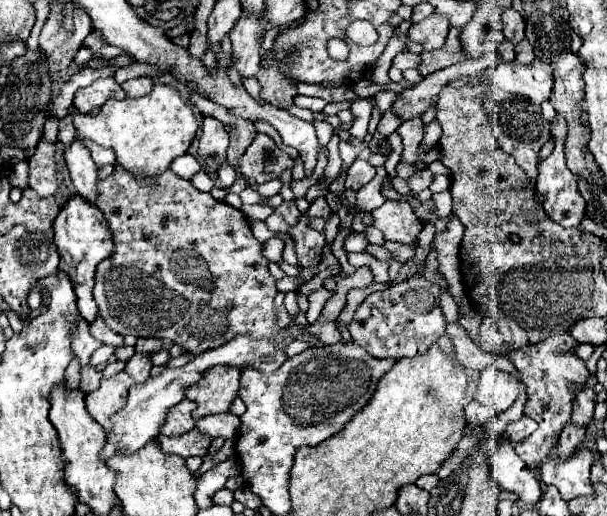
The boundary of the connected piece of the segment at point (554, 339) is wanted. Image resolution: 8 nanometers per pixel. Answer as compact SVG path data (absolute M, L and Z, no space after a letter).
M563 333L563 335L551 335L543 343L507 353L511 357L513 365L517 367L517 371L521 373L521 381L527 389L525 415L531 417L533 421L537 421L537 429L527 439L523 439L515 445L517 455L527 465L541 463L547 455L551 455L557 435L561 433L561 427L565 427L571 419L575 395L571 393L569 385L585 383L589 379L589 371L585 369L585 363L571 353L573 347L577 347L577 341L571 335Z

